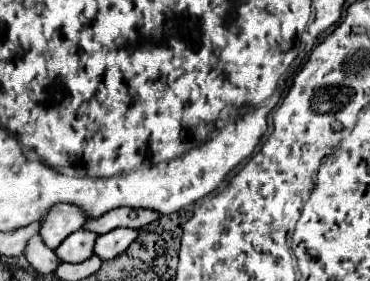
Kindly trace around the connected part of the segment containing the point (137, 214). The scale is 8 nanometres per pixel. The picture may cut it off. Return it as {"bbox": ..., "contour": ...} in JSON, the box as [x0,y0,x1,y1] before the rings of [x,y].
{"bbox":[85,209,157,235],"contour":[[[113,209],[109,213],[105,213],[105,217],[99,217],[99,219],[87,219],[85,221],[85,229],[91,231],[91,233],[97,233],[97,235],[103,235],[103,233],[109,233],[117,227],[127,227],[127,229],[141,229],[149,223],[153,223],[157,217],[157,213],[149,213],[147,209]]]}

